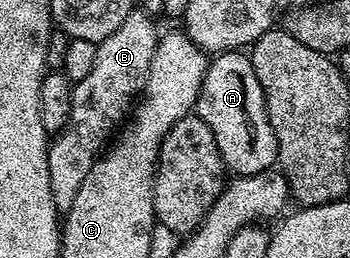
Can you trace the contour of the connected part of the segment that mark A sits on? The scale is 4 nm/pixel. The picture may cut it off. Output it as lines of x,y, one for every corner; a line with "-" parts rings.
222,51
209,62
194,111
210,125
210,133
214,133
214,141
218,141
218,153
222,153
229,172
236,171
232,173
237,176
257,175
277,166
274,129
264,104
262,85
247,54

